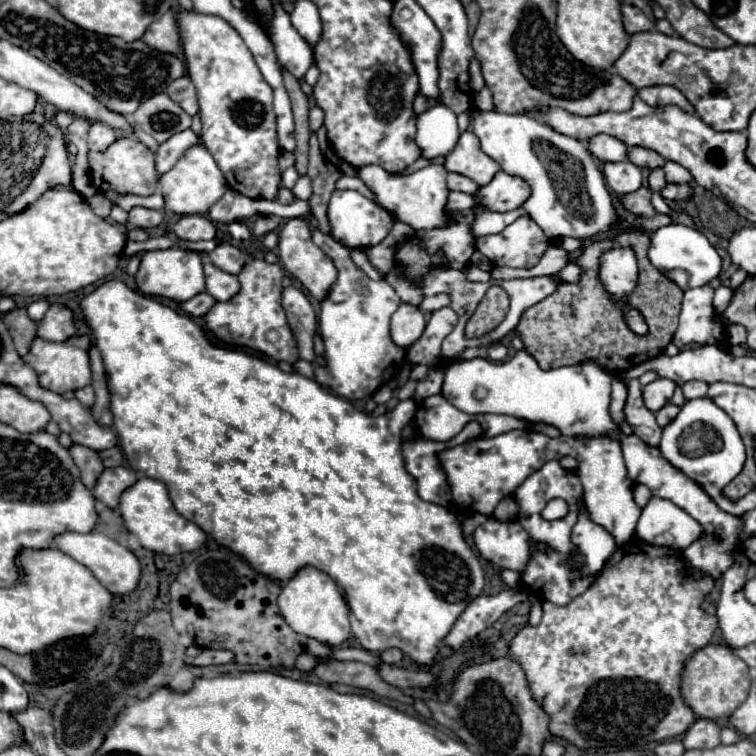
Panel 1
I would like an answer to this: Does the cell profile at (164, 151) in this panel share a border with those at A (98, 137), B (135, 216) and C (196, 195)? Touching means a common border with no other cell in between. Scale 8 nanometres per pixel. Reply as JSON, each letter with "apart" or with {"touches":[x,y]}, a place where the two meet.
{"A":"apart","B":"apart","C":{"touches":[184,151]}}

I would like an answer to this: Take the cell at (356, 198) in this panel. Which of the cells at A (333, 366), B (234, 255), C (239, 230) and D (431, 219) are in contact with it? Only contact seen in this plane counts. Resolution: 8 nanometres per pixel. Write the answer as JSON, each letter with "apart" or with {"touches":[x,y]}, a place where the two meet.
{"A":{"touches":[339,242]},"B":"apart","C":"apart","D":{"touches":[385,210]}}

